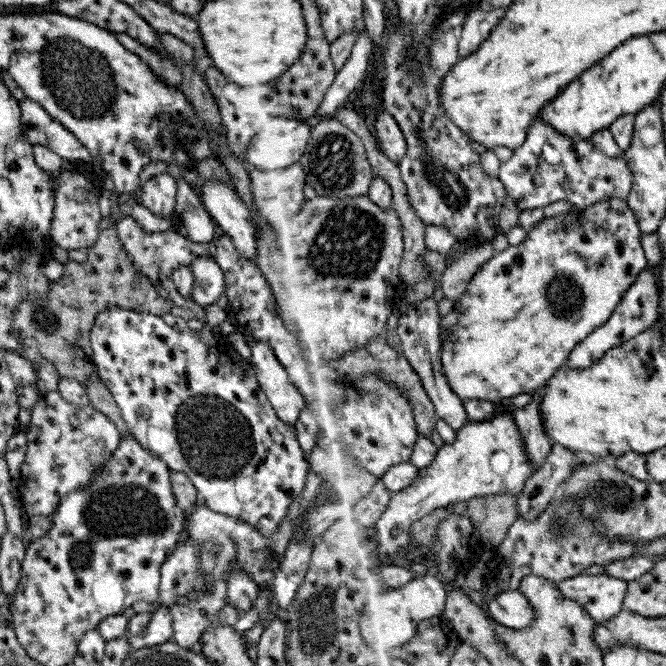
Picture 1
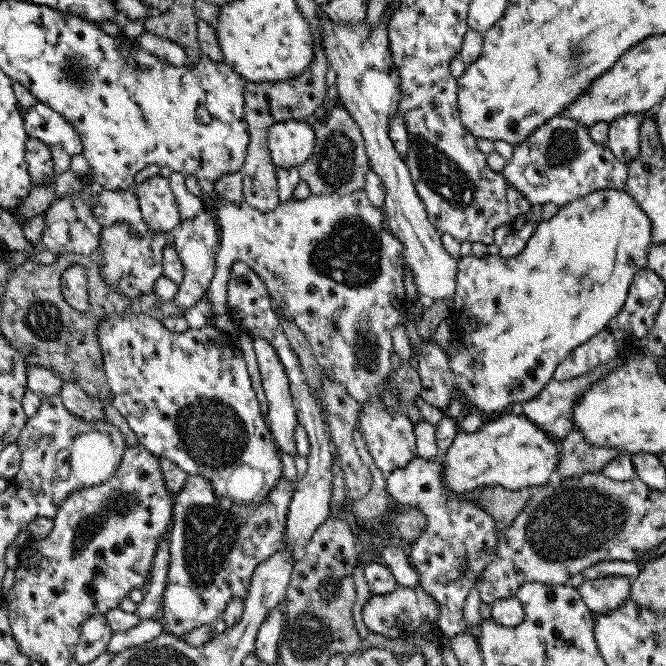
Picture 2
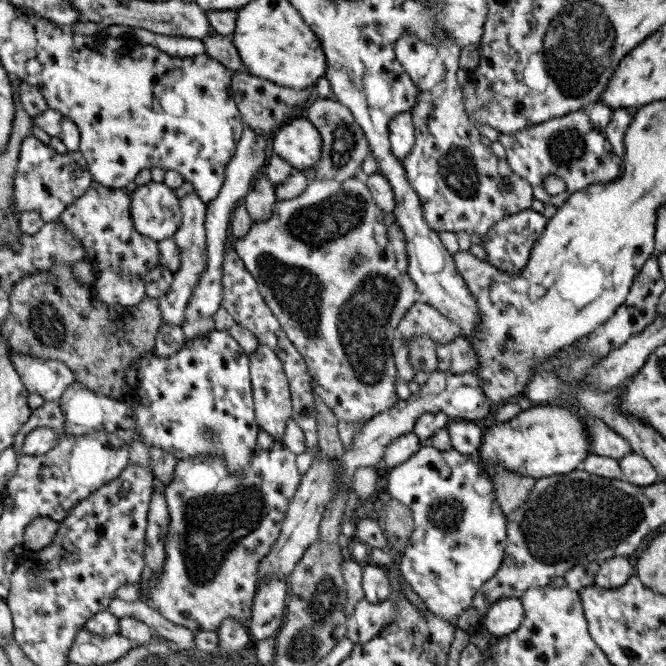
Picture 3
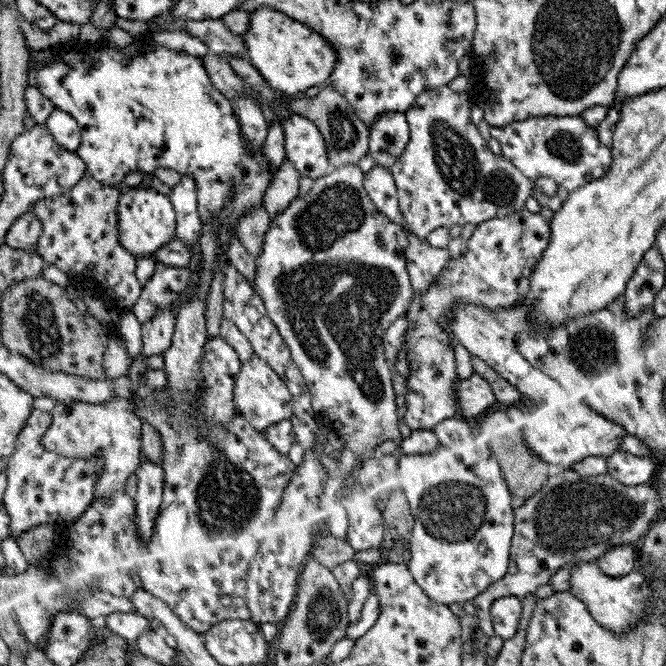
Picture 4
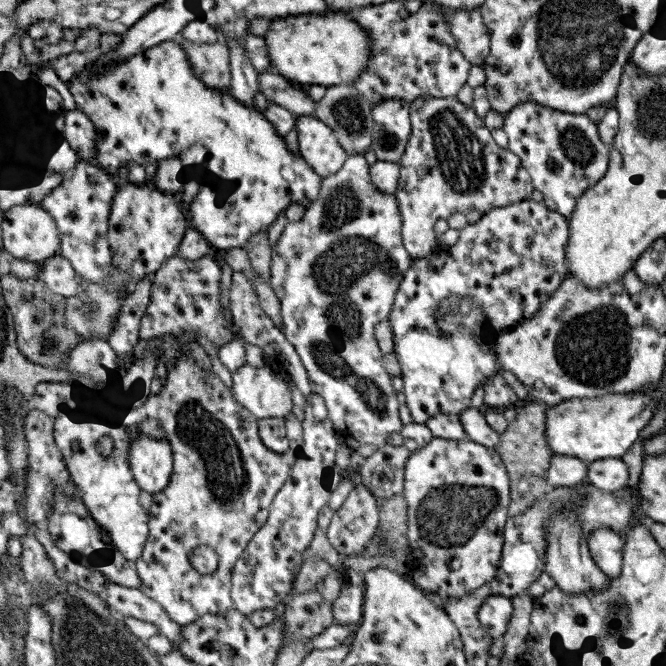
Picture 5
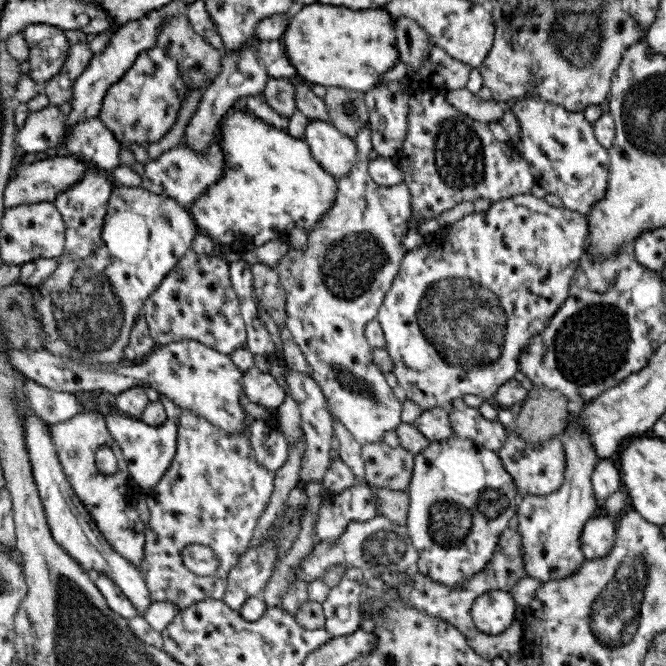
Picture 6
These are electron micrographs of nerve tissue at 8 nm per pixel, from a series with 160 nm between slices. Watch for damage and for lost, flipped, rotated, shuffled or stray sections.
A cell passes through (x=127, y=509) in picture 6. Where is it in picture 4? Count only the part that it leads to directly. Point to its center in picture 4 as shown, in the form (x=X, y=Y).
(x=109, y=432)

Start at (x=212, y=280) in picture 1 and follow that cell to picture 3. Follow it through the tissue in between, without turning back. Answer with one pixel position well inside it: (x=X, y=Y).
(x=190, y=238)

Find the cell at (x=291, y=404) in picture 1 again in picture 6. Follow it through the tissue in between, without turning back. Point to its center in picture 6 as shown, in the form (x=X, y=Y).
(x=261, y=388)

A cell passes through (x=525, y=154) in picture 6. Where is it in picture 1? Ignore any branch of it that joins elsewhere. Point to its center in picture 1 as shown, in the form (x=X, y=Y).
(x=548, y=167)

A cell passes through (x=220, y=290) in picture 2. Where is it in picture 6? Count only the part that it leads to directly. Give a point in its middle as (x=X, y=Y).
(x=333, y=288)

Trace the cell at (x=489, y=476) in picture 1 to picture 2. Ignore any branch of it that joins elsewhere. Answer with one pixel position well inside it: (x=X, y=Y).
(x=511, y=453)

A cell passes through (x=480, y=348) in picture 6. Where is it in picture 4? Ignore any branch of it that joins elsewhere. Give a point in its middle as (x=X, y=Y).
(x=495, y=272)

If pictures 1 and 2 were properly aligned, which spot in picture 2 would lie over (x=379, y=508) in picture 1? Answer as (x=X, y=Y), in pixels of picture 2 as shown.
(x=380, y=513)

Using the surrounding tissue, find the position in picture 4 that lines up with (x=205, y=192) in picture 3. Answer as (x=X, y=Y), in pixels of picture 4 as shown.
(x=201, y=194)

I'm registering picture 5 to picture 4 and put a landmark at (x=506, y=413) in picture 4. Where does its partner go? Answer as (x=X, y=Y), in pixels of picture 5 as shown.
(x=510, y=410)

